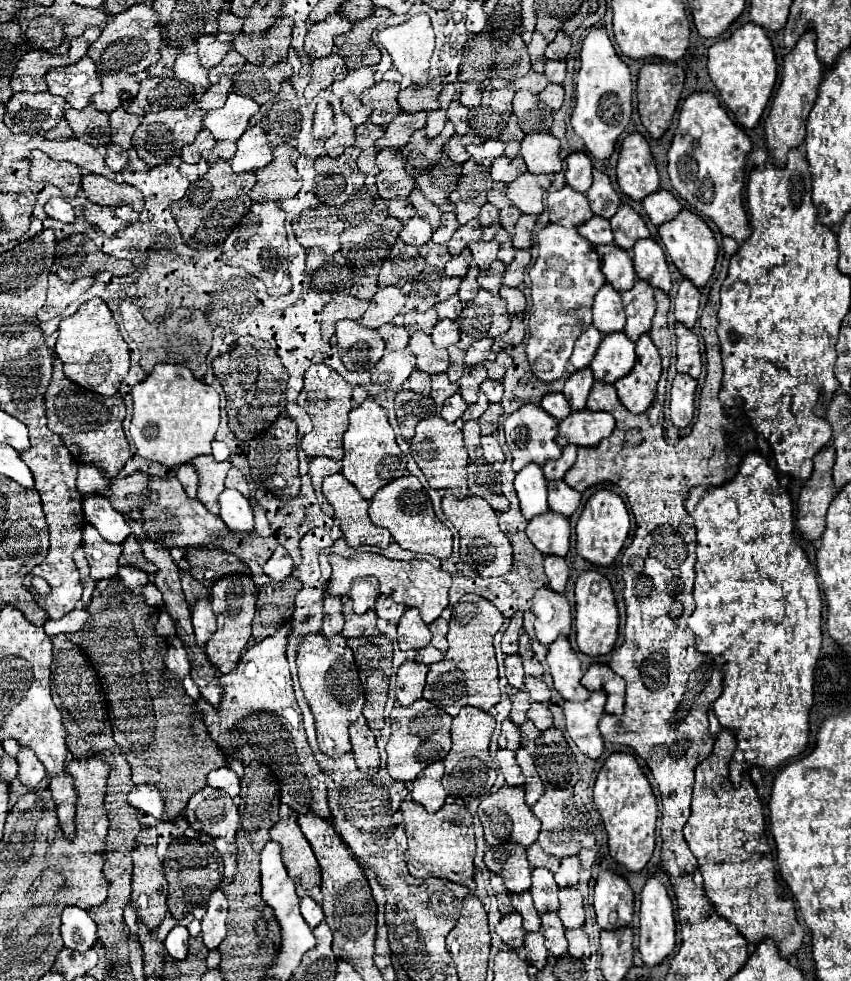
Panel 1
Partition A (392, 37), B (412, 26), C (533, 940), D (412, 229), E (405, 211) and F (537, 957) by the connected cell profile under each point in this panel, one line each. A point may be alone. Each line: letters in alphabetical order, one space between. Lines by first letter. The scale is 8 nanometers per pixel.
A B
C F
D
E

